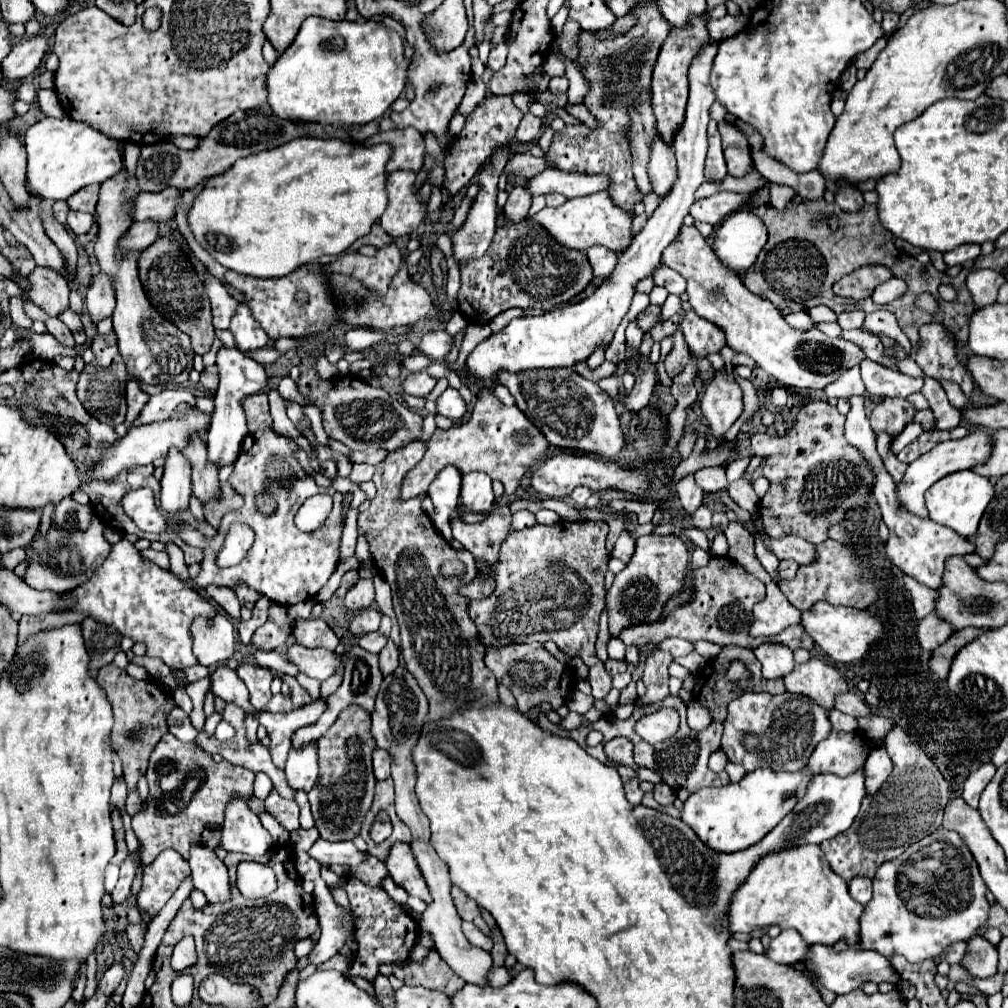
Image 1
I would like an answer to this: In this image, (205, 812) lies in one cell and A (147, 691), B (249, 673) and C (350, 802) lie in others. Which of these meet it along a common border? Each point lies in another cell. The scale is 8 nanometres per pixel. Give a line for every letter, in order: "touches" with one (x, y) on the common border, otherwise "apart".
A: touches (153, 752)
B: apart
C: apart

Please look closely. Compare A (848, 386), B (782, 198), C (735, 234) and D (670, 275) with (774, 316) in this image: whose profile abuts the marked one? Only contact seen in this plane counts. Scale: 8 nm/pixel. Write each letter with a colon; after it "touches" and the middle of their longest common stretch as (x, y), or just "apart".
A: touches (840, 375)
B: apart
C: touches (721, 264)
D: touches (679, 273)

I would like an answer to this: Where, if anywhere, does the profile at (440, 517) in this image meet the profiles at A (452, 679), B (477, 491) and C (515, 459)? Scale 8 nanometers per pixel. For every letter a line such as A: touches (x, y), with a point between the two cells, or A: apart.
A: touches (437, 530)
B: touches (459, 491)
C: touches (440, 471)

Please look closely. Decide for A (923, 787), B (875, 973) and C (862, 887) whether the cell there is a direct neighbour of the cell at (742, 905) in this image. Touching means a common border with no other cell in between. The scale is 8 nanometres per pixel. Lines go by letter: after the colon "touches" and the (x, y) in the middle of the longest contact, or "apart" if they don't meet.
A: touches (830, 865)
B: touches (822, 943)
C: touches (852, 896)

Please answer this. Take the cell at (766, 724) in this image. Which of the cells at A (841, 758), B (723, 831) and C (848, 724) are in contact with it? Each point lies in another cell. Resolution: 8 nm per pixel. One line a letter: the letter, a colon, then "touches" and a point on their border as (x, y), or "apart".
A: touches (814, 749)
B: touches (775, 771)
C: touches (829, 721)

